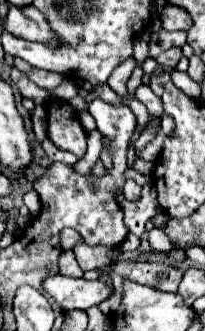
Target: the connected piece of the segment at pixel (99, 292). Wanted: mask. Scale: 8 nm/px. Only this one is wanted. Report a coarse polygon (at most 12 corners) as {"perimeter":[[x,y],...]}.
{"perimeter":[[55,274],[43,290],[63,310],[87,310],[111,294],[101,280]]}

